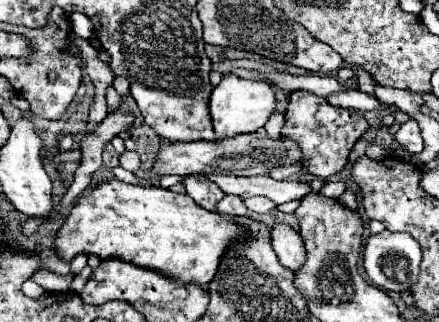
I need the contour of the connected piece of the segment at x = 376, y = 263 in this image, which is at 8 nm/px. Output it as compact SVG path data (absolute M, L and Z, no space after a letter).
M384 230L380 236L372 236L370 240L374 240L374 238L378 238L376 244L366 244L364 246L362 266L368 274L368 278L378 288L384 288L386 292L398 292L398 294L410 292L410 286L418 280L420 258L422 258L422 250L420 250L418 242L414 238L410 238L410 234L390 232L390 230Z

